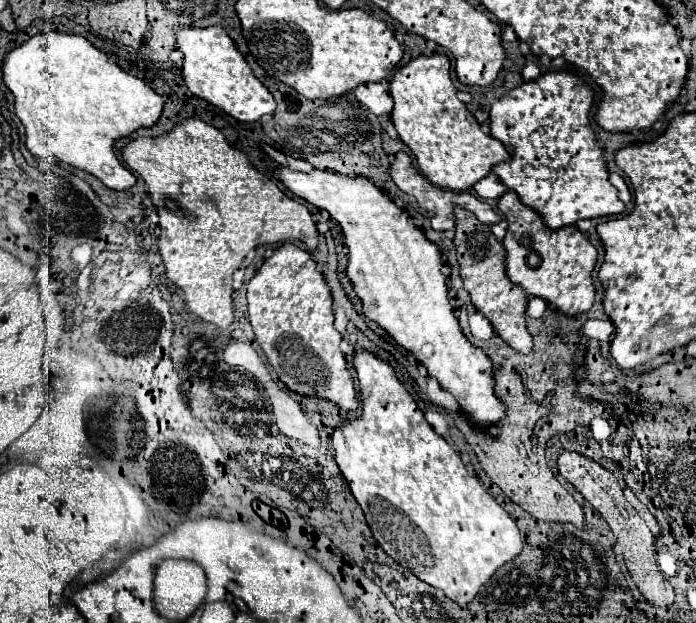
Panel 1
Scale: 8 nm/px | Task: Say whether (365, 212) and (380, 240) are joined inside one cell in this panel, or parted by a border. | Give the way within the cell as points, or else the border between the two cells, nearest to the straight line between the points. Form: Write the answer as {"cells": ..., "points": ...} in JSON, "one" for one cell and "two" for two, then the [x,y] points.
{"cells":"one","points":[[374,226]]}

